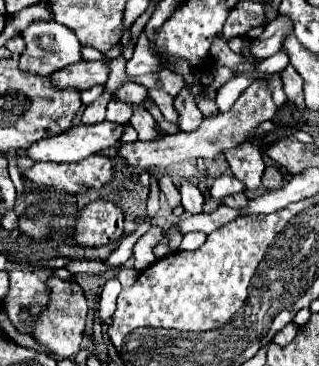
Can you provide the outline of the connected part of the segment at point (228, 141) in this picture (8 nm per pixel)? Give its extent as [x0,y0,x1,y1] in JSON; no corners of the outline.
[120,82,276,170]

